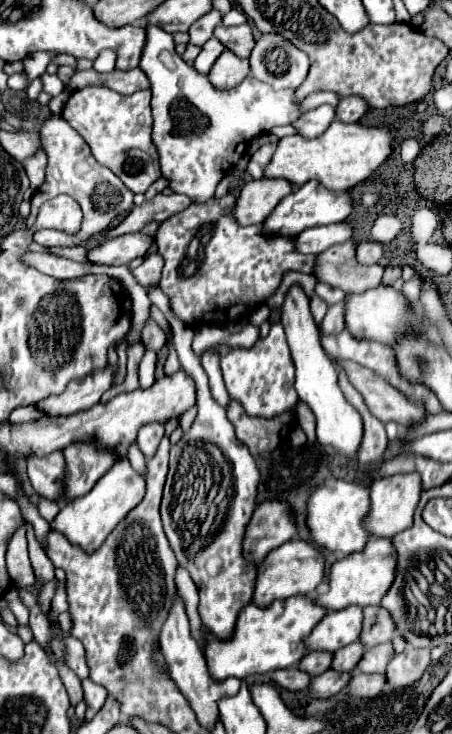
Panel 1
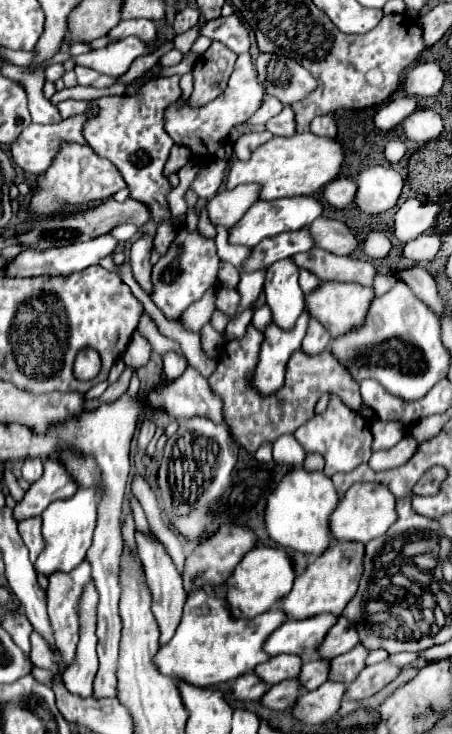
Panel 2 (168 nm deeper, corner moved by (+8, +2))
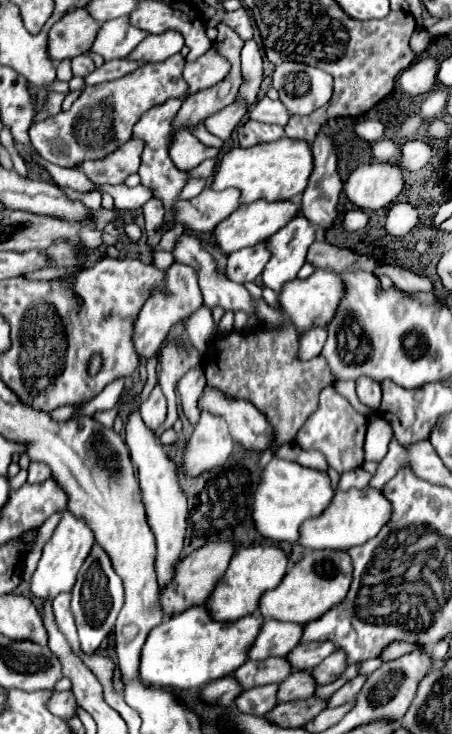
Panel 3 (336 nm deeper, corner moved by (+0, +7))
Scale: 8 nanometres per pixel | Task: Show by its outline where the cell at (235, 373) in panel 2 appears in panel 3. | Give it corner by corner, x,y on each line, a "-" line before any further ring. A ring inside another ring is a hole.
286,321
286,325
276,329
276,331
268,331
268,329
262,329
262,327
258,327
258,329
250,331
250,333
232,331
230,335
222,335
220,339
216,339
214,345
206,351
206,355
204,355
206,383
210,387
220,389
224,395
228,395
232,399
252,401
254,407
258,411
262,411
268,417
268,421
272,423
278,443
282,443
282,445
292,443
296,433
298,433
298,429
304,425
304,421
316,409
320,391
326,385
332,385
336,381
332,377
332,373
328,369
328,363
324,361
322,355
314,357
310,361
298,361
296,351
298,351
298,331
292,327
290,321

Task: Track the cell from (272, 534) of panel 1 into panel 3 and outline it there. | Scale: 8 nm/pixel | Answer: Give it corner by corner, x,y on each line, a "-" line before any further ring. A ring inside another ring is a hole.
210,541
204,547
190,553
188,557
184,557
182,561
178,561
172,583
168,583
168,587
160,589
160,605
162,605
164,615
172,617
180,611
186,611
188,607
202,605
208,599
208,595
212,593
212,587
216,587
218,579
224,575
234,551
236,551
236,547
230,541

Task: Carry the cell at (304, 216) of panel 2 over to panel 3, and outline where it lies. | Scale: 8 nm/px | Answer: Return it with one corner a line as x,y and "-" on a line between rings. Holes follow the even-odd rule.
256,201
248,205
240,205
240,209
234,211
234,215
228,215
224,223
218,223
214,227
214,243
222,253
234,253
244,247
252,247
264,239
268,239
272,233
276,233
280,227
288,223
288,219
294,219
300,213
300,205
294,201

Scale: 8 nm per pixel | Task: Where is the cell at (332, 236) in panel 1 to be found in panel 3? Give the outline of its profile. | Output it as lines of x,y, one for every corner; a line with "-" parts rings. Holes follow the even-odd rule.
264,243
240,249
240,251
228,255
226,275
234,283
254,281
262,273
262,269
268,263
268,259
270,259
270,251
266,249

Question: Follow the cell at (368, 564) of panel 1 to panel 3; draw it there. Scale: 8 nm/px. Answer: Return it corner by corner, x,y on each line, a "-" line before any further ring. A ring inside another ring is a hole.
308,551
280,581
276,589
266,591
258,603
258,615
264,619
290,621
290,623
308,623
320,619
324,611
332,609
336,603
346,599
346,593
352,583
352,563
346,551

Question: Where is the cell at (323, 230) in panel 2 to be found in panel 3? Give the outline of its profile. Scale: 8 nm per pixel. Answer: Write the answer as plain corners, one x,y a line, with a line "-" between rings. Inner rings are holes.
320,133
312,145
314,171
302,195
302,213
316,227
328,229
336,219
336,203
342,191
342,181
336,173
336,155
332,139

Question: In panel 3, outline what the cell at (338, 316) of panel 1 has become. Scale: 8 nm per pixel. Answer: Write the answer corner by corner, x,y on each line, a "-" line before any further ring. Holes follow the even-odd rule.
312,327
312,331
306,331
300,335
300,359
312,359
316,355
320,355
322,347
326,341
326,329
322,327

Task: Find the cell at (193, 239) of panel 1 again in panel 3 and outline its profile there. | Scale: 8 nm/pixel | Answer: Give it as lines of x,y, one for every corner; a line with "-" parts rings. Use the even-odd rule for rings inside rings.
174,263
168,271
166,271
166,291
154,291
154,295
144,303
136,323
134,323
134,331
132,331
132,345
136,349
136,353
142,359
152,359
158,357
160,347
164,337
168,335
168,331
172,329
174,323
182,321
184,317
192,315
200,305
202,305
202,293
198,289
198,279
196,279
196,271
188,265
182,263

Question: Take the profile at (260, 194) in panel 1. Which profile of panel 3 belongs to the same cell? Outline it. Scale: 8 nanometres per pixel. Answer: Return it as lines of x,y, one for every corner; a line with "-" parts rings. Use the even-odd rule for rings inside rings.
206,187
198,197
174,203
174,223
162,223
160,231
172,229
172,225
180,223
184,229
194,233
210,233
220,221
224,221
234,209
240,207
238,203
240,191
226,189
226,191
212,191

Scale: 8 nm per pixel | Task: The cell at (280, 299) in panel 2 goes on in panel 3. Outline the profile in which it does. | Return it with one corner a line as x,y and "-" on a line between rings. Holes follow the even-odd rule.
296,215
296,219
290,219
280,231
268,237
264,243
272,251
272,259
262,271
264,285
280,293
284,283
296,279
306,261
306,251
314,241
314,225
304,215

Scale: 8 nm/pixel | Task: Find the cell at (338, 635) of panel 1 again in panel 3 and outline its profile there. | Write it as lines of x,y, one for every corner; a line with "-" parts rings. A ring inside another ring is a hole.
268,619
260,627
260,635
256,643
252,643
252,651
248,651
250,661
262,661
268,657
284,657
292,651
302,635
302,625
298,623
276,623

